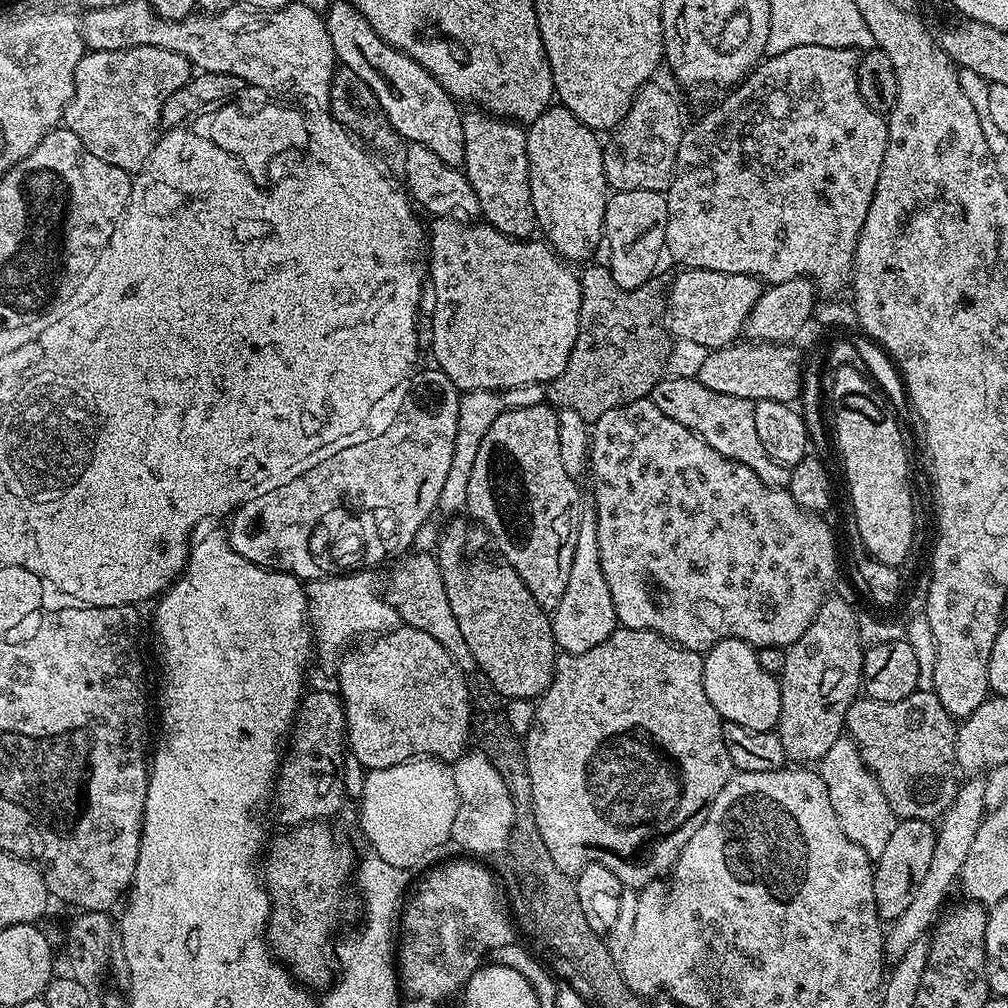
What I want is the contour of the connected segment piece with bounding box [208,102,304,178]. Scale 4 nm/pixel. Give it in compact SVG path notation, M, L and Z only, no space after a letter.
M268 102L265 106L255 107L250 115L238 114L236 104L227 104L214 112L209 117L208 135L219 149L225 150L230 154L234 152L239 159L252 168L250 172L260 178L264 174L264 164L266 160L292 144L300 144L304 140L304 128L300 118L294 112L288 110L276 110L273 102Z

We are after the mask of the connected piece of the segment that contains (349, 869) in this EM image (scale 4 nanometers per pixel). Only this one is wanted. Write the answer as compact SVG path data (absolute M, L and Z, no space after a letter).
M324 822L298 824L284 830L281 836L276 836L266 848L266 855L262 860L262 879L268 896L272 900L272 913L268 919L266 939L273 956L292 973L299 983L309 989L324 990L333 983L334 968L328 965L330 948L328 943L332 940L332 931L340 920L340 907L344 904L344 891L354 876L354 856L348 848L343 848L336 841L334 833L328 829Z

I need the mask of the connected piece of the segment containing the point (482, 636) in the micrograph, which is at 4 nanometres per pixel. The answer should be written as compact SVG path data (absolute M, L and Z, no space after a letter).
M448 523L443 525L441 532L434 555L440 567L442 582L446 586L450 610L454 610L454 618L458 618L458 630L462 630L466 638L470 654L474 654L477 669L483 676L490 678L500 695L508 700L535 701L552 685L552 675L556 672L558 649L549 613L538 606L526 582L518 578L511 566L504 563L500 568L492 568L492 561L489 564L468 564L468 560L464 560L464 552L460 552L460 532L456 532L456 528L451 528Z

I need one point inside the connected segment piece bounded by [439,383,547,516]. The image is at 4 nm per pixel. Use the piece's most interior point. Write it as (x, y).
(478, 409)

